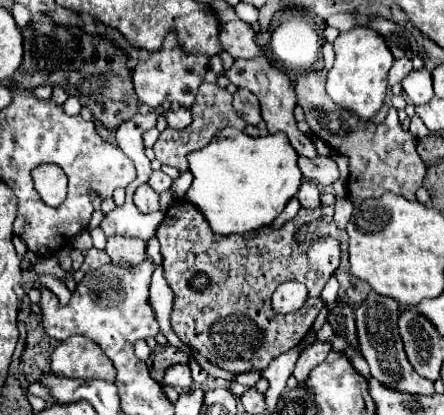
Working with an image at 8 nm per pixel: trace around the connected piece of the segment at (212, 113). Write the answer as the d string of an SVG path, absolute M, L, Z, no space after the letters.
M202 83L200 85L200 91L198 91L198 97L196 97L196 103L194 103L194 111L192 111L192 123L184 129L172 129L172 127L166 127L156 145L154 145L154 153L156 153L156 159L162 163L162 165L170 165L170 167L176 167L178 171L188 171L188 159L186 155L192 153L192 151L198 151L202 149L204 145L208 145L214 135L224 129L224 127L236 127L236 129L244 129L246 123L244 119L240 119L240 115L236 115L234 107L230 105L230 93L228 89L222 89L218 87L216 83Z

